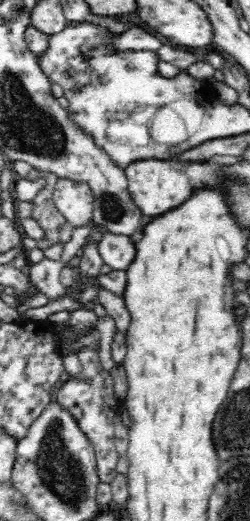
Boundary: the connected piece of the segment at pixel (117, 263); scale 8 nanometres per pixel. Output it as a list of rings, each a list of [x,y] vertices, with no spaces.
[[[107,231],[99,241],[99,250],[112,270],[127,270],[137,256],[136,243],[129,236]]]

